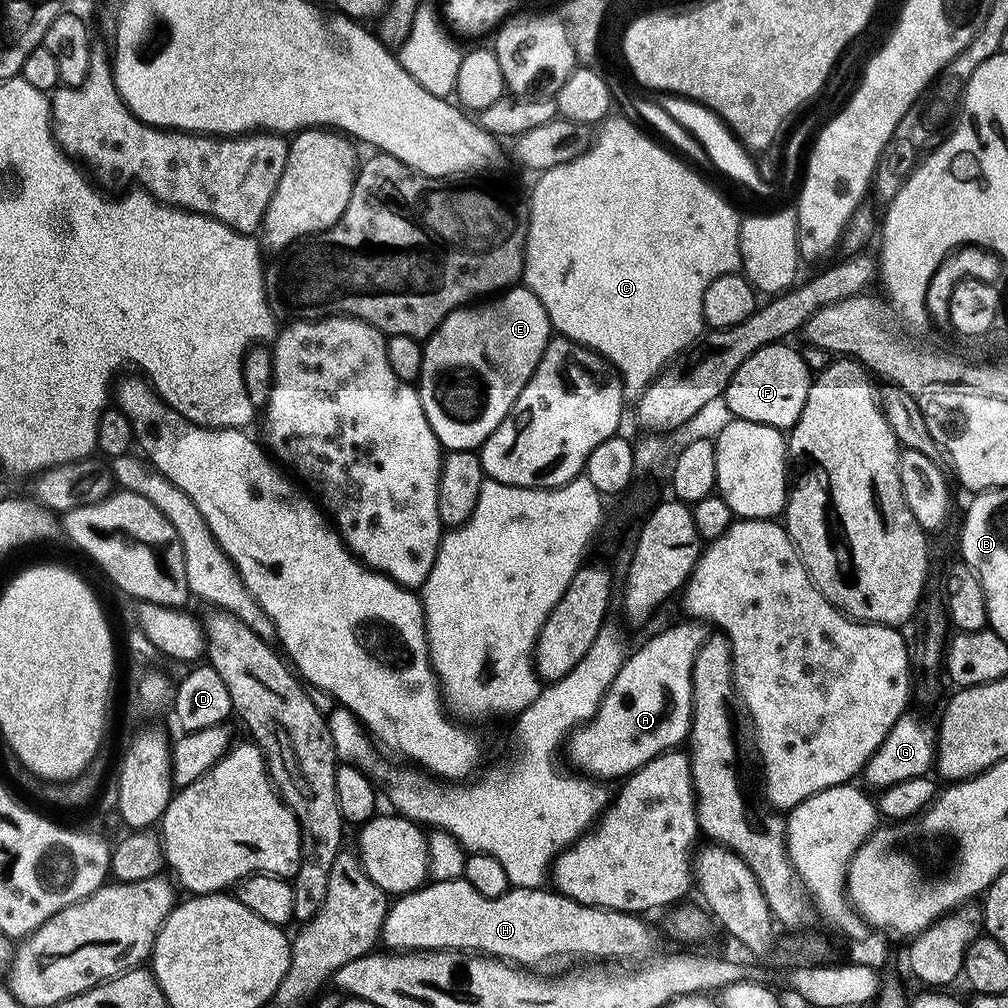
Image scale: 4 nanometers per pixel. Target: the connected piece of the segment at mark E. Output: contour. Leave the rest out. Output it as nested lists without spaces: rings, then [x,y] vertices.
[[[513,286],[487,302],[456,308],[423,341],[418,391],[441,449],[479,449],[510,414],[554,336],[544,305],[527,286]]]

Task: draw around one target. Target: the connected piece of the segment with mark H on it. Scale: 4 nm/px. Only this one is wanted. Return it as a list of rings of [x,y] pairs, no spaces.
[[[465,878],[458,880],[432,880],[425,883],[424,887],[416,889],[414,892],[406,892],[403,896],[391,901],[388,913],[384,919],[384,931],[382,933],[382,944],[385,949],[393,952],[442,952],[451,950],[454,952],[466,952],[469,954],[479,954],[489,958],[505,961],[513,966],[519,966],[525,970],[540,970],[543,964],[568,964],[571,960],[596,960],[592,962],[604,962],[600,960],[624,960],[627,956],[640,956],[652,944],[652,932],[643,924],[639,915],[631,912],[619,912],[609,908],[595,908],[589,904],[580,904],[576,900],[571,900],[569,896],[564,896],[555,890],[547,887],[538,888],[514,888],[509,887],[498,897],[486,897],[479,893]]]

